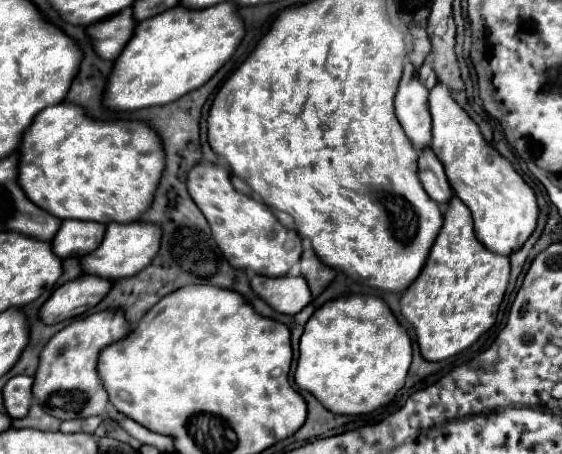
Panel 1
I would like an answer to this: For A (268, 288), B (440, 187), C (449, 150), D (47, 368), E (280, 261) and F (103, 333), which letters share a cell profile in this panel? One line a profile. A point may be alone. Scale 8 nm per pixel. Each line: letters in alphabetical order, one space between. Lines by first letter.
A
B
C
D F
E

